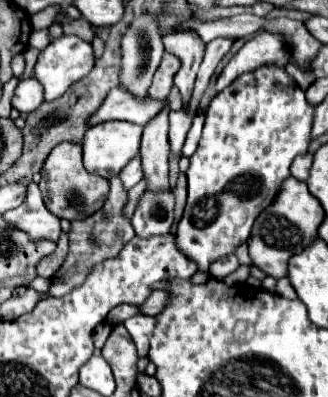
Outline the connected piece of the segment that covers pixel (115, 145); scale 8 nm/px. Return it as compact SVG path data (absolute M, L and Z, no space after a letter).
M102 122L96 126L90 126L84 136L84 166L88 172L98 174L102 178L112 178L116 176L138 152L140 152L140 138L142 138L142 126L132 124L132 122Z

